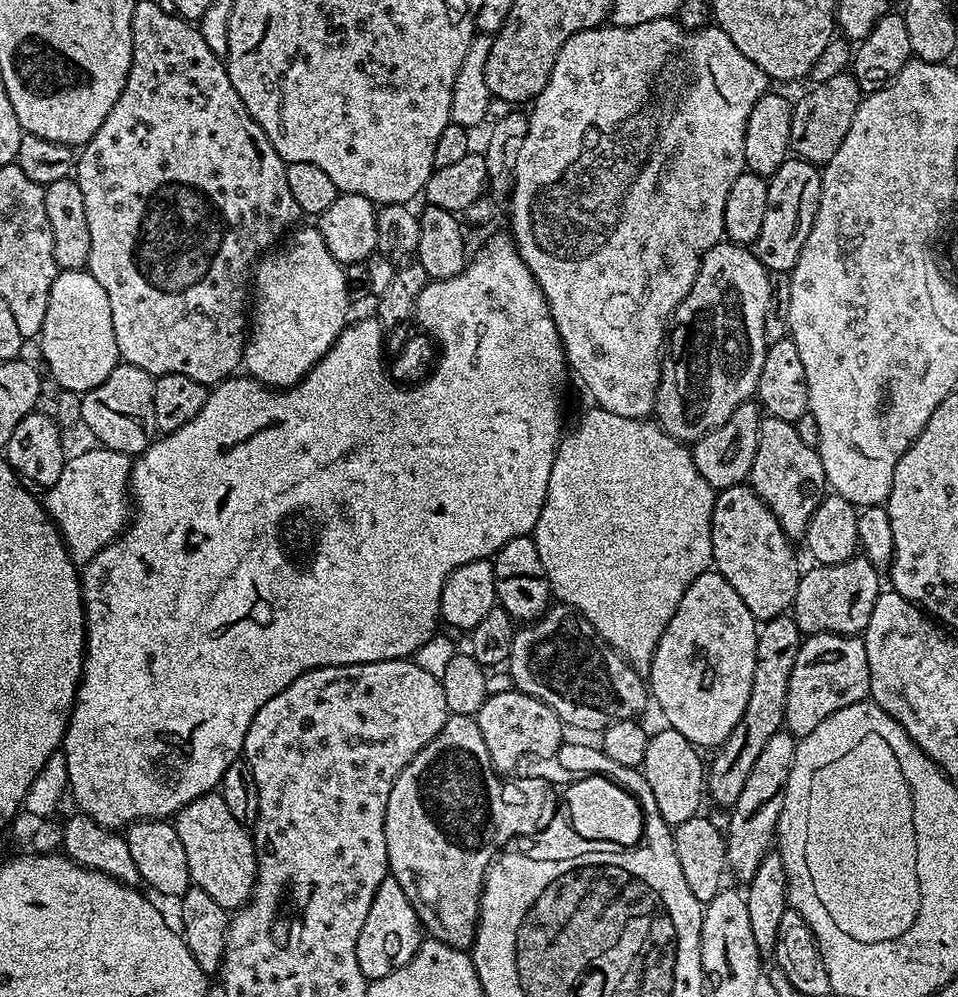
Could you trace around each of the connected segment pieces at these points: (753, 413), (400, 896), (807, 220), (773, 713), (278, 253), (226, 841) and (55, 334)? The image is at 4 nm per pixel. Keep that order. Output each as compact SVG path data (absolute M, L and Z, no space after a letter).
M755 399L742 402L722 426L710 430L702 439L695 441L691 449L694 466L698 466L698 474L706 478L713 490L729 488L735 484L745 483L752 475L754 454L758 450L758 430L762 419L762 409Z
M389 874L382 886L378 886L378 894L374 894L374 902L370 902L370 914L366 914L362 934L358 934L358 966L368 981L380 980L395 968L406 966L406 962L414 958L421 941L422 925L414 906L410 906L406 890L402 890L402 886L398 886L396 879Z
M789 158L782 162L782 166L778 166L778 170L768 180L766 218L762 218L762 230L758 230L754 251L769 273L791 273L798 262L798 254L818 214L821 175L817 165L799 158Z
M791 615L776 616L773 620L763 621L759 625L756 634L756 665L754 666L754 678L750 682L750 702L746 702L746 710L742 718L738 718L738 726L730 730L730 736L726 742L722 742L715 749L716 756L706 768L706 792L716 804L721 804L724 810L731 809L738 802L738 794L742 794L742 786L746 786L746 777L750 775L750 766L754 766L754 758L762 752L762 746L770 742L784 728L784 710L786 706L786 686L790 680L790 670L794 670L794 658L798 658L798 650L802 633Z
M312 226L312 228L299 228L300 227L297 227L279 246L273 247L271 251L261 256L254 268L254 304L256 300L256 309L254 309L253 312L251 309L250 312L250 331L247 333L244 341L242 368L247 375L252 377L252 379L257 380L259 384L269 388L291 388L293 384L297 384L299 380L304 379L306 373L308 373L309 370L311 370L311 368L313 368L318 361L331 350L333 342L337 340L341 330L346 327L350 320L350 315L348 316L348 284L350 285L350 280L346 275L345 265L339 264L334 258L334 254L330 254L330 250L322 238L319 227Z
M210 791L182 806L174 823L182 850L186 850L186 866L190 866L192 884L206 890L223 908L235 910L248 903L256 882L256 847L251 831L230 814L219 791Z
M87 270L57 271L50 286L50 302L46 302L46 322L42 322L39 338L44 355L43 363L48 364L49 374L66 391L79 394L89 392L94 386L106 382L106 378L110 378L110 370L121 363L118 342L114 338L114 322L110 318L110 298L106 298L106 290L98 286L96 279Z

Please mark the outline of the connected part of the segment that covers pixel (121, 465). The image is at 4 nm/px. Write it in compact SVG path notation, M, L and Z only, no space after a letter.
M92 446L89 452L69 455L58 482L54 482L54 486L43 493L44 510L56 523L56 529L68 545L70 558L78 566L90 562L98 550L102 550L124 531L130 516L132 461L133 457L118 450Z

